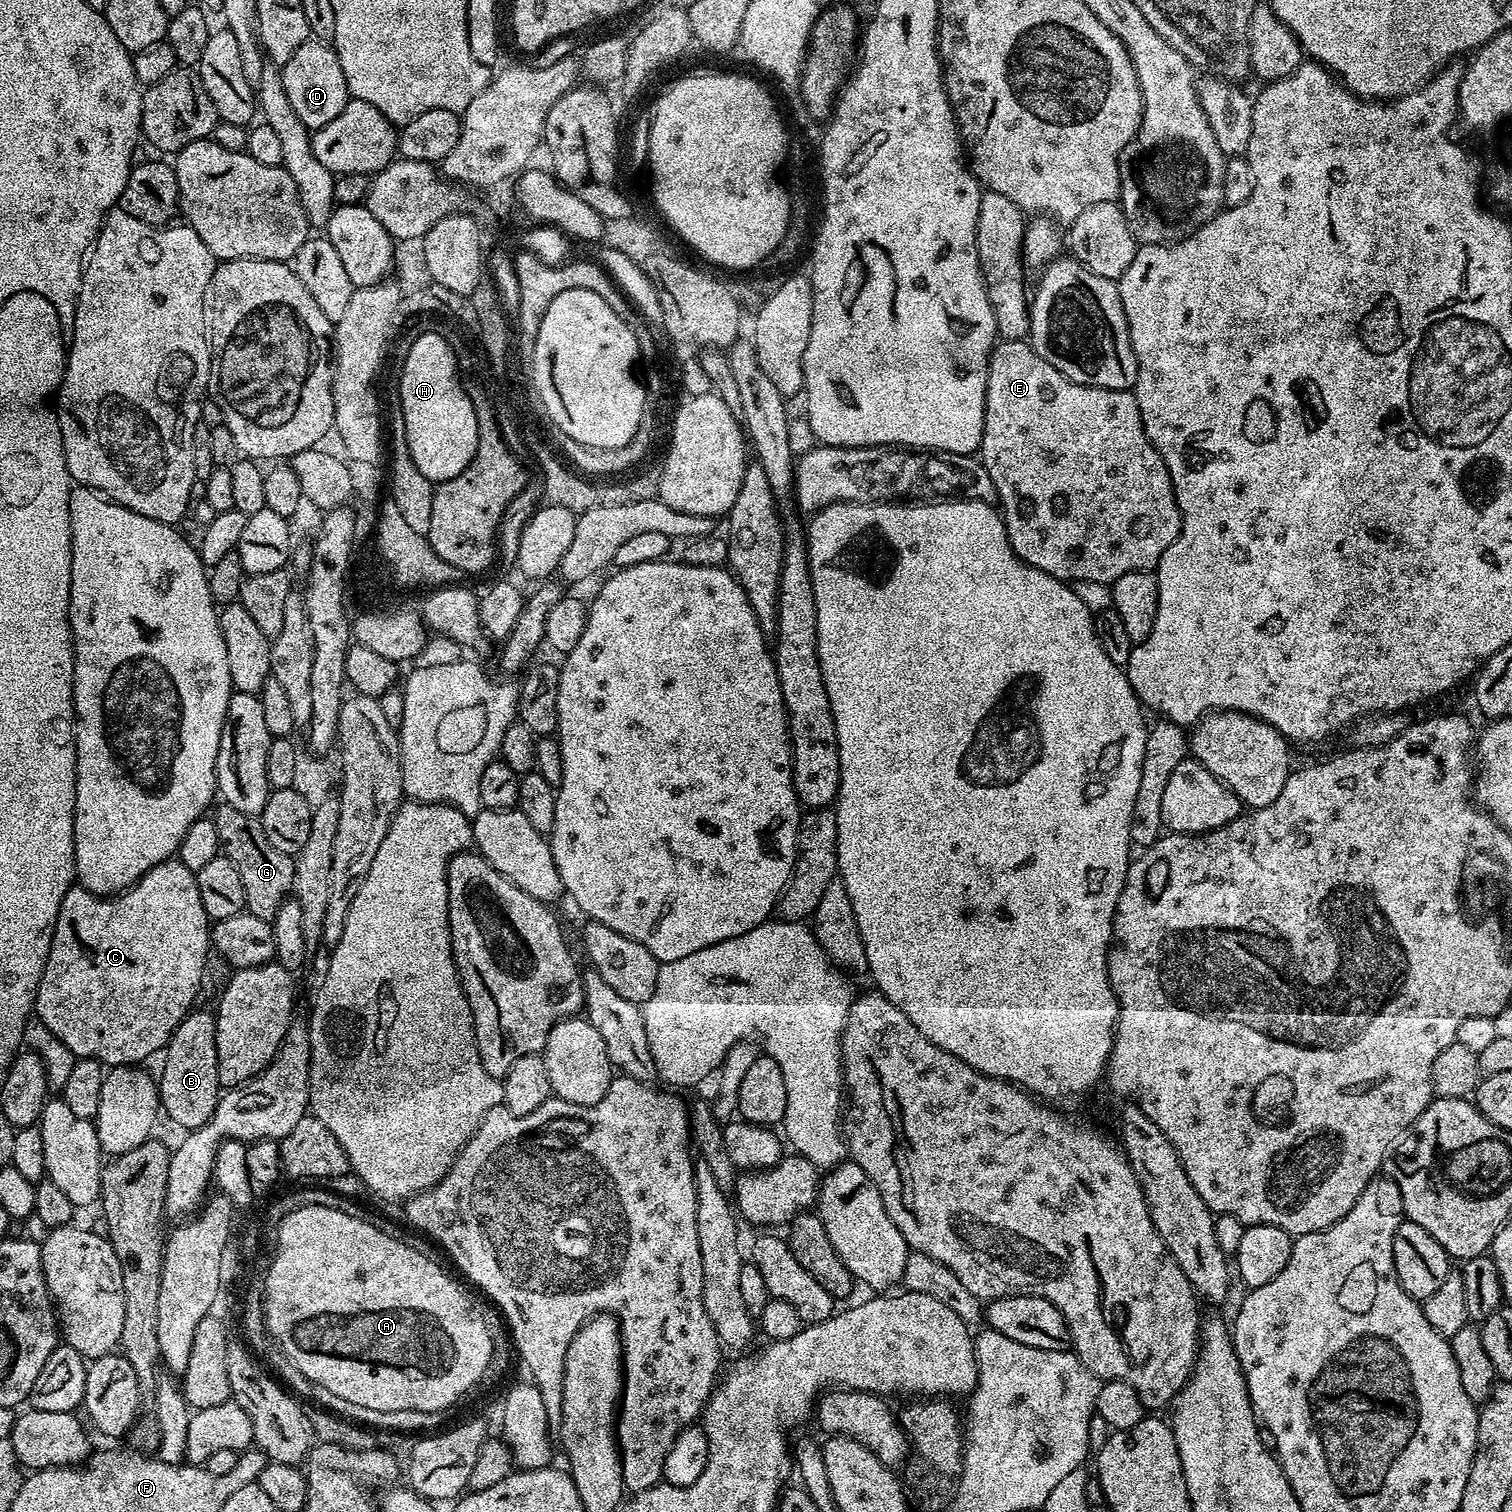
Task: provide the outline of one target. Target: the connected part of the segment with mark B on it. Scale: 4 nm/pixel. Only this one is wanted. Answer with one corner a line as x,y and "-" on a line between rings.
193,1010
168,1039
164,1056
164,1069
158,1075
160,1107
183,1130
201,1128
210,1122
222,1095
218,1078
218,1050
216,1049
216,1018
211,1011

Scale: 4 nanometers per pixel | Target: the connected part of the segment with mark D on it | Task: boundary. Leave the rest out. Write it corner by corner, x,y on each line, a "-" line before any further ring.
311,38
298,46
294,58
282,66
282,86
286,86
286,98
290,98
294,114
302,118
309,130
326,126
326,122
334,122
350,99
346,74
342,74
342,62
338,62
336,49
331,44
322,44

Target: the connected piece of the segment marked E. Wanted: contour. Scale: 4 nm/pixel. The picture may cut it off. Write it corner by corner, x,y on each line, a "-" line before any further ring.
1027,339
1000,340
993,347
992,357
988,363
984,429
978,459
984,463
983,471
988,481
996,487
998,508
1004,517
1006,534
1014,554
1030,566
1059,580
1065,582
1085,580
1111,585
1112,581
1122,578
1122,574
1127,572
1153,571
1162,554
1166,554
1166,550
1180,533
1180,507
1176,504
1172,479
1166,470
1166,462
1162,462
1162,454
1158,454
1150,438
1146,438
1135,395
1128,390
1119,392
1109,388
1095,388
1089,384
1075,384
1070,378
1054,370
1054,366
1050,366
1046,358
1039,356

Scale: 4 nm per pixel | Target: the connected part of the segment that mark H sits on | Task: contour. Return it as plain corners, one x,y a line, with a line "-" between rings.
437,330
422,333
407,348
400,368
398,406
404,419
408,453
429,482
449,480
470,466
478,450
478,418
464,389
458,352

